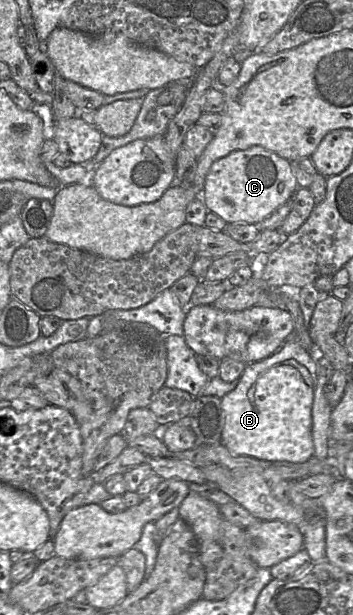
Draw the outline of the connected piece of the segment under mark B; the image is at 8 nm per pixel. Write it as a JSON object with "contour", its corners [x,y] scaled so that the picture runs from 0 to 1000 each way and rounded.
{"contour":[[[839,550],[813,551],[754,584],[705,590],[669,629],[626,647],[632,698],[626,720],[660,738],[754,750],[861,753],[890,740],[884,657],[895,628],[898,585]]]}

